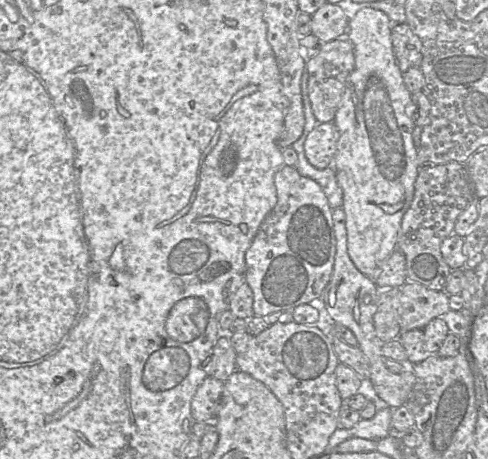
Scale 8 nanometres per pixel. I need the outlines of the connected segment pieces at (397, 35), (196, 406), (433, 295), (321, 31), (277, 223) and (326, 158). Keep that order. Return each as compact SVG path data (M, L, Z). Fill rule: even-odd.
M407 23L393 24L391 41L396 62L402 73L411 67L419 67L422 61L422 41L414 34Z
M207 377L197 389L191 401L191 414L196 422L213 422L217 415L224 382Z
M406 281L400 287L400 328L423 329L432 319L449 311L449 294Z
M325 2L311 15L311 34L322 42L344 38L348 21L346 11L340 5Z
M283 165L274 177L277 203L259 228L246 253L245 280L253 292L253 313L267 316L280 310L293 310L301 304L320 298L328 285L334 267L336 238L332 211L320 185L302 176L293 166Z
M334 122L318 123L304 142L305 156L317 169L333 165L337 152L339 131Z

